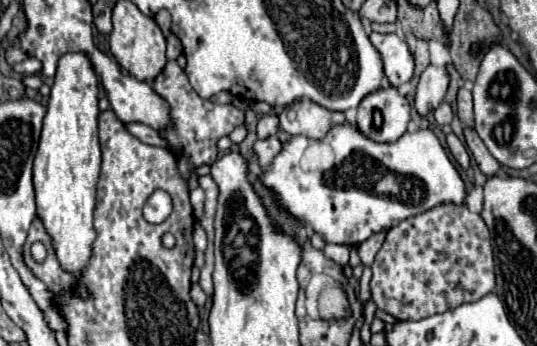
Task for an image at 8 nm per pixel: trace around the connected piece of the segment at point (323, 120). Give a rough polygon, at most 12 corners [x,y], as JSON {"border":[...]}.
{"border":[[312,100],[282,110],[280,128],[292,136],[324,138],[344,122]]}

